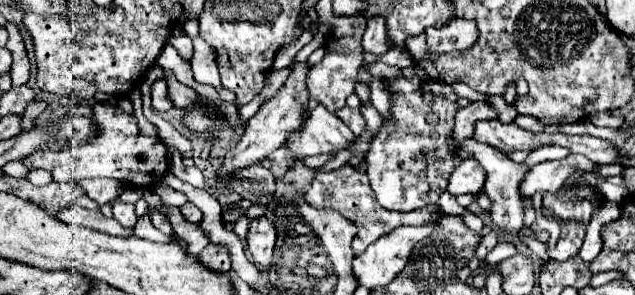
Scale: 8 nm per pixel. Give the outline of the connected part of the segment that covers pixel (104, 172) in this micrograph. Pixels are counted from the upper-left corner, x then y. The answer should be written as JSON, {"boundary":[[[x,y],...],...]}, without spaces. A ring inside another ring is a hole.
{"boundary":[[[99,102],[93,106],[93,122],[101,128],[101,134],[93,138],[89,144],[79,148],[63,148],[57,152],[39,150],[23,160],[29,170],[43,168],[53,174],[57,182],[79,182],[83,178],[115,178],[121,182],[131,182],[137,186],[149,186],[153,180],[163,178],[169,168],[167,162],[167,146],[155,136],[141,136],[137,128],[137,120],[125,114],[121,108],[111,106],[109,102]],[[117,124],[121,124],[117,128]]]}

